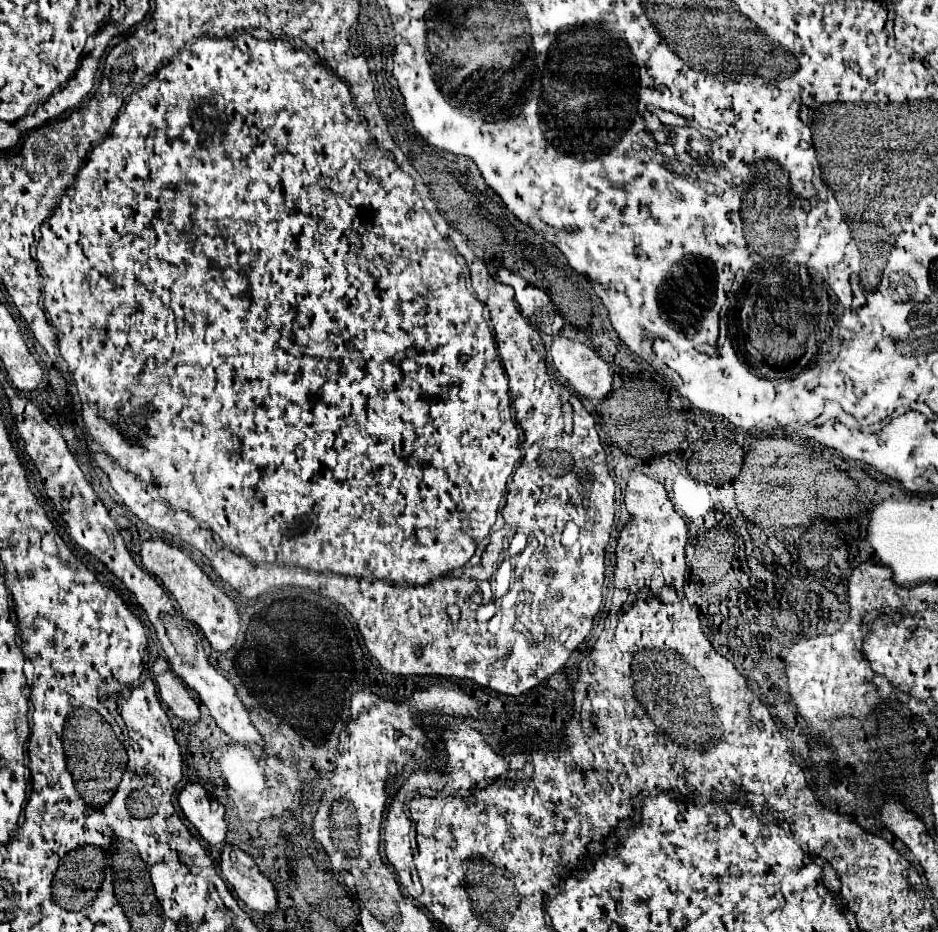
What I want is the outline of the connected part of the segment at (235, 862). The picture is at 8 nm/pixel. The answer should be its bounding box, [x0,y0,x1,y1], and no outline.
[220,846,278,914]

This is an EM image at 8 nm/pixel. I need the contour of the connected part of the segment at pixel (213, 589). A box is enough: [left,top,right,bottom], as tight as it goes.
[140,540,240,652]

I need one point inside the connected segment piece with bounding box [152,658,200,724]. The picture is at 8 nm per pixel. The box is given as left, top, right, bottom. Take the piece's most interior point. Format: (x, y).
(173, 693)

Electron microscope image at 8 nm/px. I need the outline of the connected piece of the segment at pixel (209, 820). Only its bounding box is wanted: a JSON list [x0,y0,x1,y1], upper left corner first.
[178,784,228,844]

